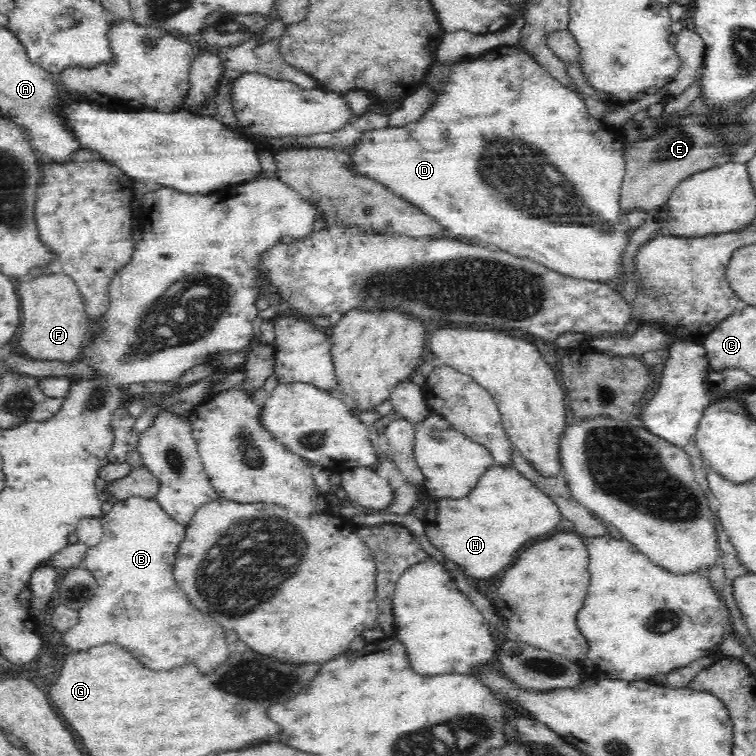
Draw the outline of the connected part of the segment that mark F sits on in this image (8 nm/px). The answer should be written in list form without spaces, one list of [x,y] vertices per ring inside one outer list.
[[[66,273],[30,275],[16,281],[21,312],[20,346],[31,359],[73,362],[80,358],[88,326],[88,313],[74,282]]]

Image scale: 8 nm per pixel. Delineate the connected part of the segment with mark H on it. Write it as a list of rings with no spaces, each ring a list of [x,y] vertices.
[[[490,467],[464,498],[432,498],[423,516],[426,538],[441,552],[442,558],[454,562],[465,576],[492,578],[514,558],[518,548],[532,538],[550,532],[564,520],[556,504],[516,469]]]

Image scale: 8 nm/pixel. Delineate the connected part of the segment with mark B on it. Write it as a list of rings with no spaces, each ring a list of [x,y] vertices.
[[[140,496],[116,500],[110,512],[100,517],[99,521],[104,529],[102,540],[89,547],[83,558],[83,566],[98,582],[98,592],[92,601],[79,611],[79,621],[60,636],[60,646],[56,648],[56,654],[60,654],[65,648],[80,652],[111,643],[124,648],[130,656],[134,656],[140,664],[154,672],[168,672],[184,664],[194,664],[198,672],[206,676],[224,666],[233,650],[228,650],[228,645],[225,645],[222,626],[212,622],[210,616],[198,612],[172,578],[172,562],[176,549],[184,538],[185,526],[172,520],[155,498]]]

